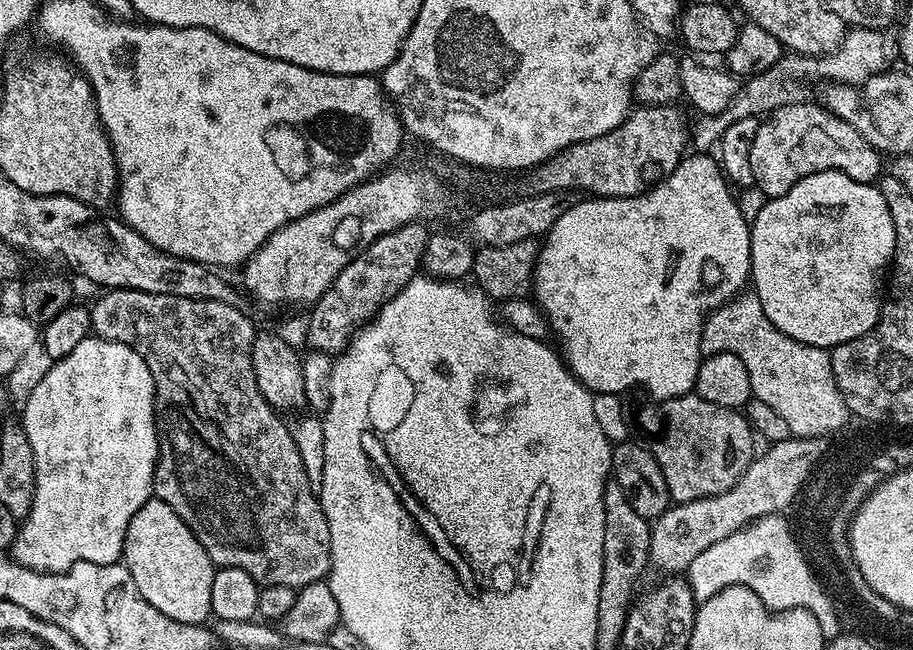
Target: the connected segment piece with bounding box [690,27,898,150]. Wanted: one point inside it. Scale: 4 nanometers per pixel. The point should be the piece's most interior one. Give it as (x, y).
(864, 53)

